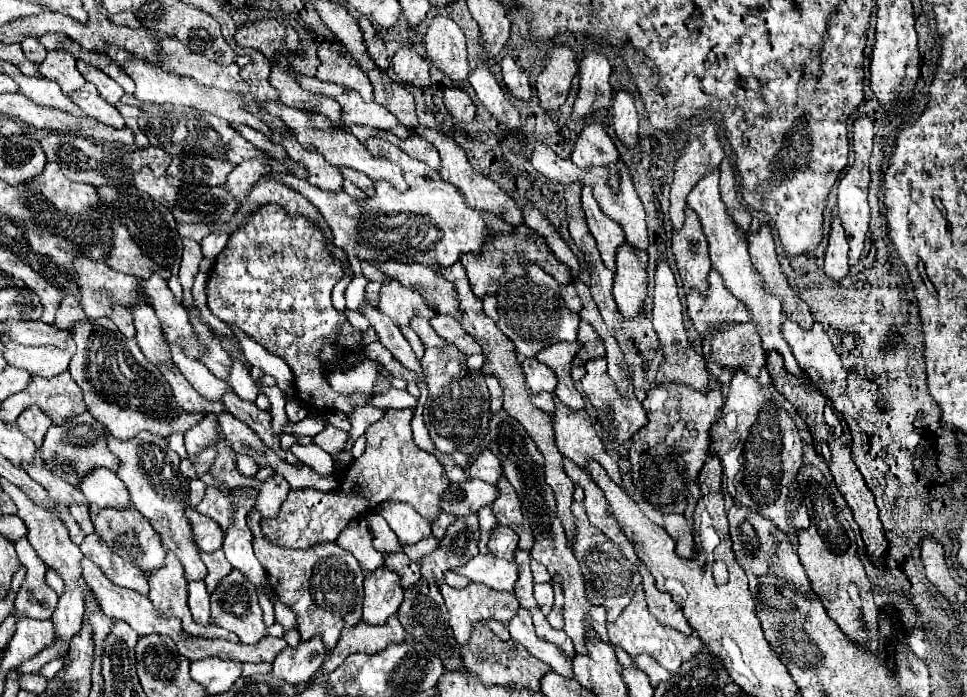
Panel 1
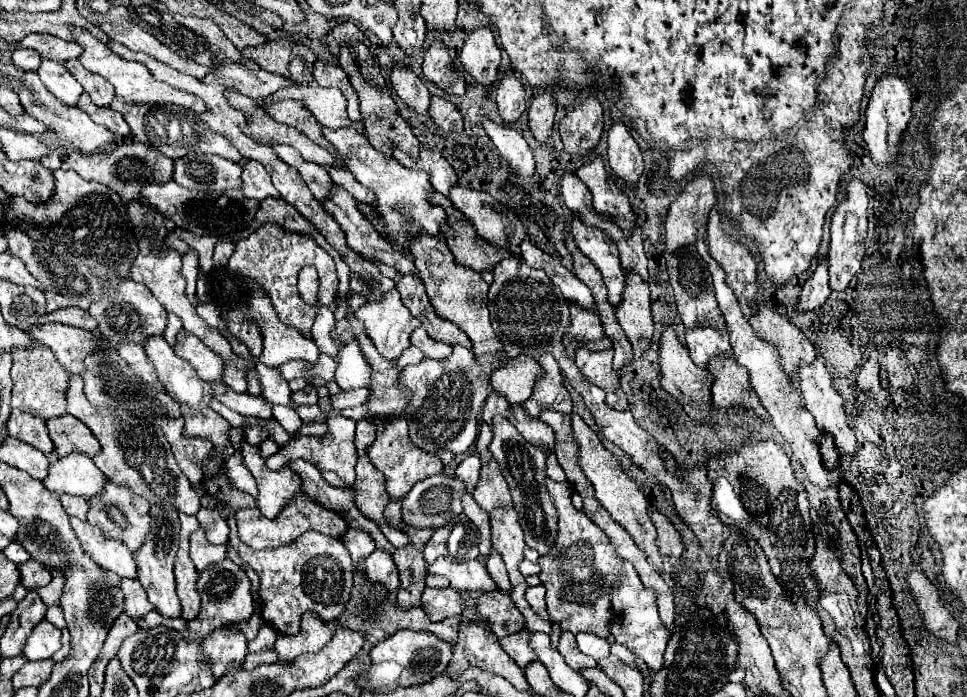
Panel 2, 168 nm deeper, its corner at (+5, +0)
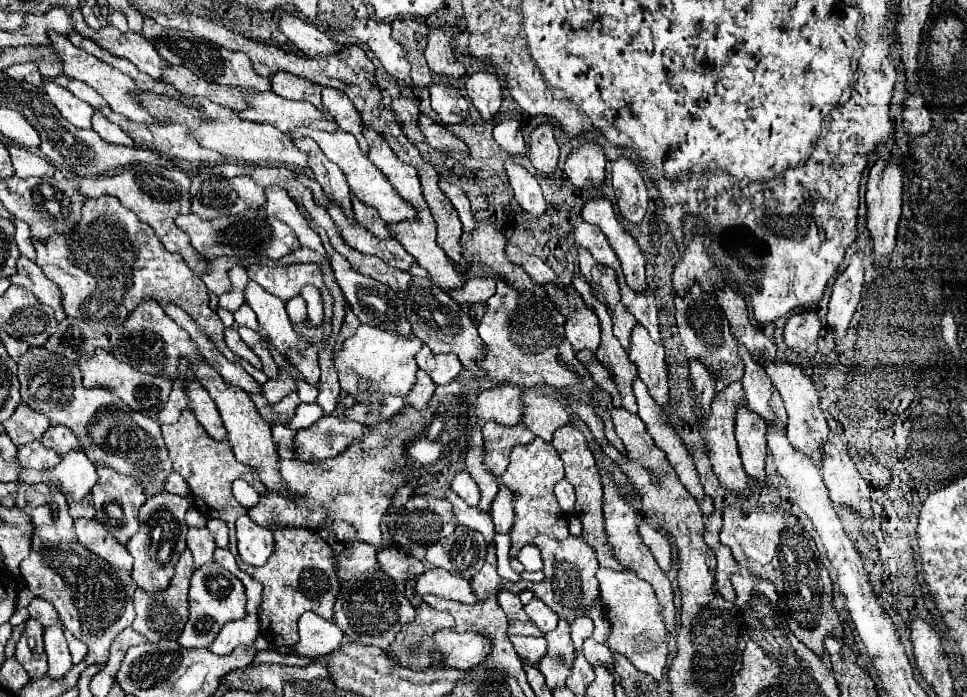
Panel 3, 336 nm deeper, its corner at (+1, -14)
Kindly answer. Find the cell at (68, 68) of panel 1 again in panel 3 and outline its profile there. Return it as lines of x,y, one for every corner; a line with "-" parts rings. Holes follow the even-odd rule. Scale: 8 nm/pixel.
47,82
45,92
65,120
69,120
77,128
91,128
91,116
95,114
95,110
87,102
75,98
69,90
57,86
55,82

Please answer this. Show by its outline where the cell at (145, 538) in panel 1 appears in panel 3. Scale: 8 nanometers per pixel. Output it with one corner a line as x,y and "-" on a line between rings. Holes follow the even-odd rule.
97,466
97,486
93,486
91,490
91,500
97,508
97,520
123,544
127,544
127,540
139,530
139,508
143,506
143,502
147,500
145,488
141,488
141,482
137,482
137,478
127,478
123,474
117,474
113,468
107,466

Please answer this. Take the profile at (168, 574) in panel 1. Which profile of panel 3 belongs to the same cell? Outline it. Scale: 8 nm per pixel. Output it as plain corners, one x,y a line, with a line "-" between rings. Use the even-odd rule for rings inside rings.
161,492
153,498
147,498
147,502
139,510
139,530
133,534
133,538
127,542
127,550
133,556
133,580
139,588
145,592
157,592
165,590
171,582
173,568
181,556
187,536
187,524
185,524
185,512
189,510
191,500
181,498
177,494

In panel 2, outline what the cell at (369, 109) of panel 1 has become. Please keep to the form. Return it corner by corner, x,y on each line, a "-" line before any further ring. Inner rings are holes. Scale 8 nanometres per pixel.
293,86
279,90
271,96
271,100
295,98
303,100
305,106
313,112
317,122
323,126
337,130
337,128
357,128
357,122
349,120
347,116
347,100
339,88
321,88
321,86

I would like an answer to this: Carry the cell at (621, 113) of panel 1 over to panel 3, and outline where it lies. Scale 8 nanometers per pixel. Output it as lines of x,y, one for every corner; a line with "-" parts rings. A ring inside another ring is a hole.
619,158
611,166
611,174
619,214
629,222
639,224
647,210
647,188
641,170
637,168
635,162

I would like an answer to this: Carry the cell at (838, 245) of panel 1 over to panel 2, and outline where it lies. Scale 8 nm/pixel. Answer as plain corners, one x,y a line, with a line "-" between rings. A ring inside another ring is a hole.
823,258
811,278
803,284
801,296
799,296
799,306
797,310
815,310
819,308
831,294
829,288
829,262

